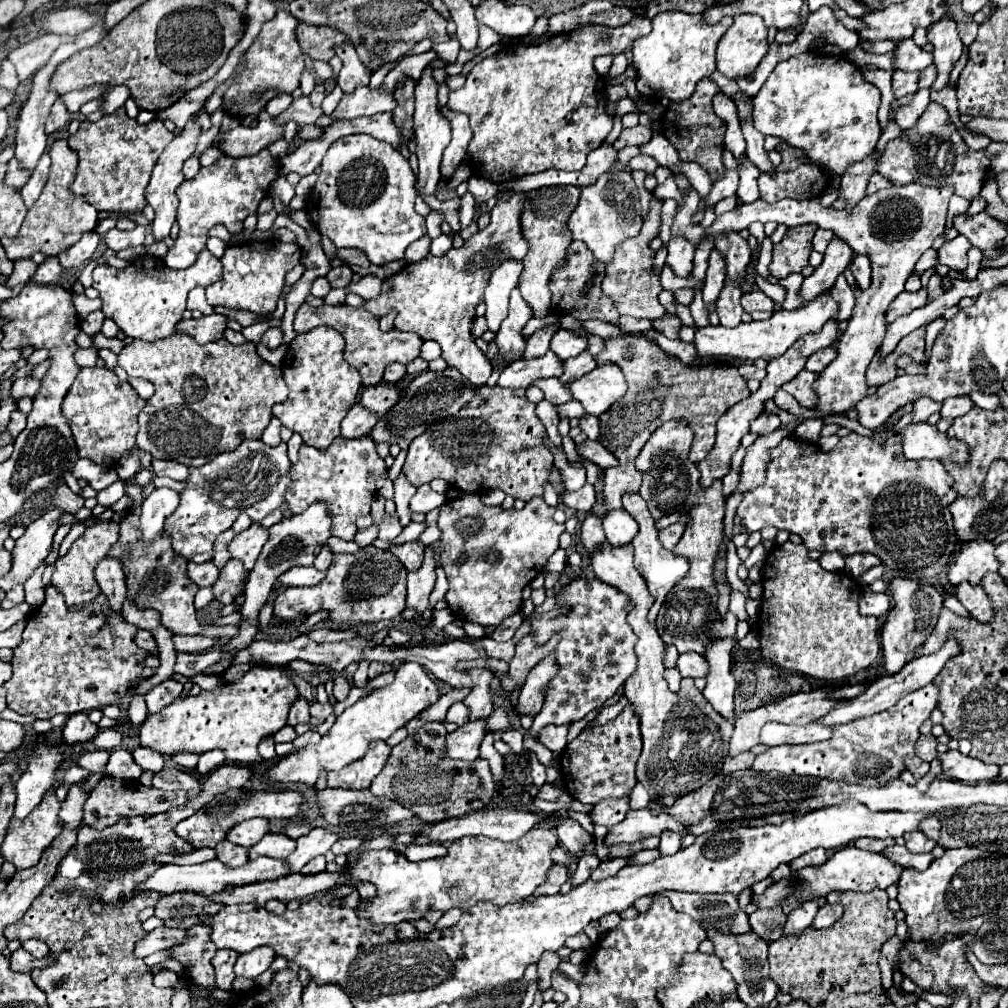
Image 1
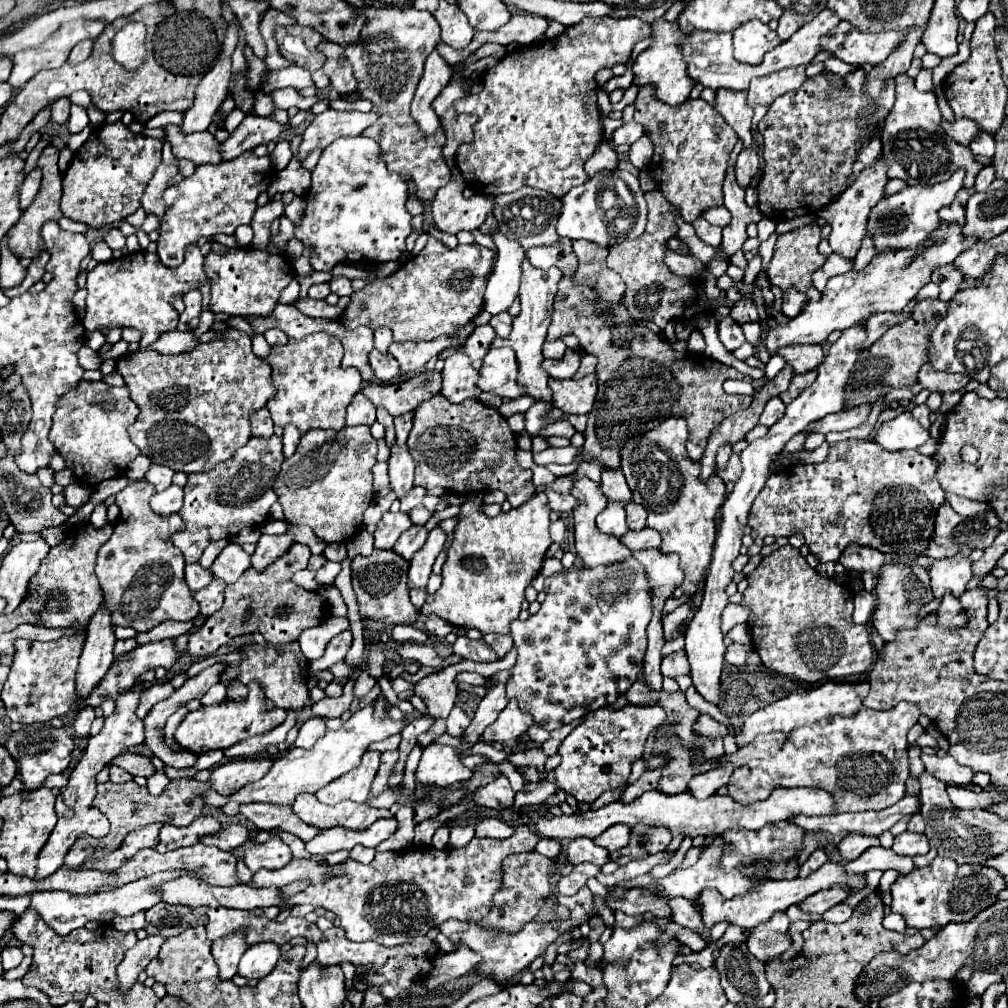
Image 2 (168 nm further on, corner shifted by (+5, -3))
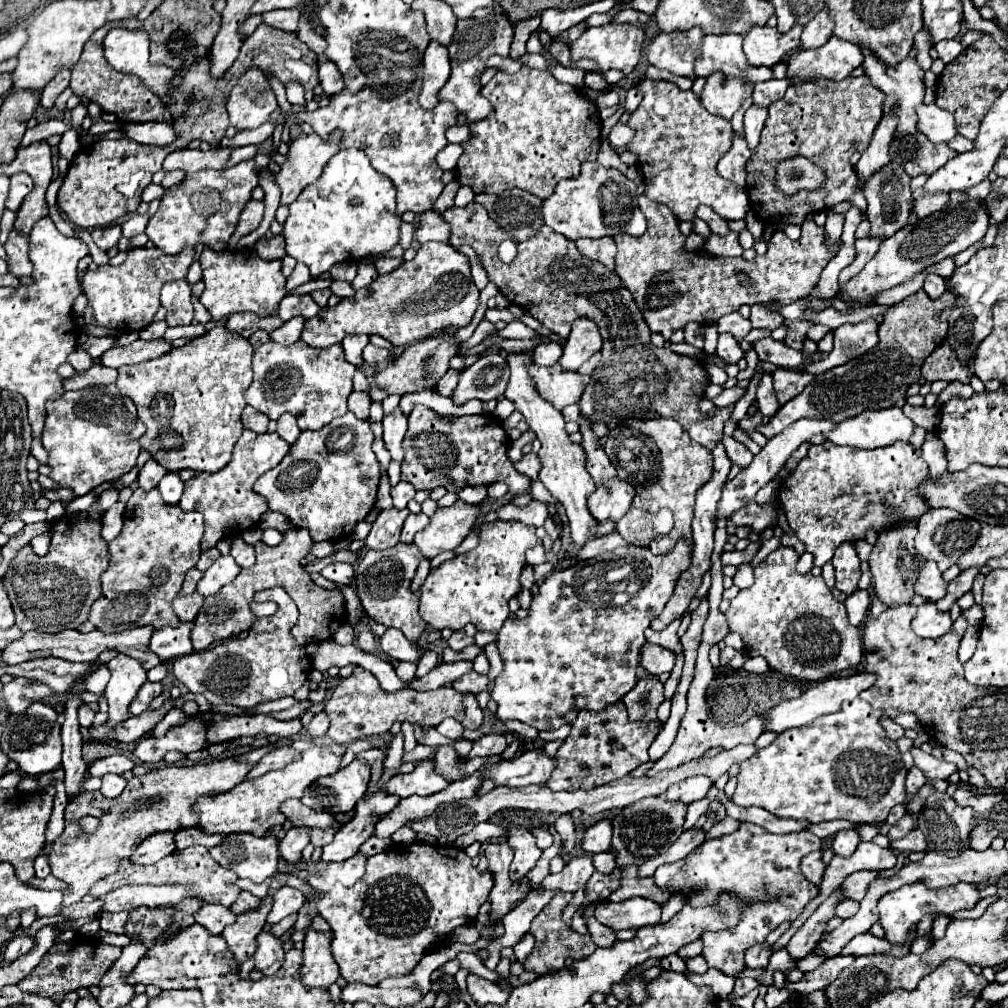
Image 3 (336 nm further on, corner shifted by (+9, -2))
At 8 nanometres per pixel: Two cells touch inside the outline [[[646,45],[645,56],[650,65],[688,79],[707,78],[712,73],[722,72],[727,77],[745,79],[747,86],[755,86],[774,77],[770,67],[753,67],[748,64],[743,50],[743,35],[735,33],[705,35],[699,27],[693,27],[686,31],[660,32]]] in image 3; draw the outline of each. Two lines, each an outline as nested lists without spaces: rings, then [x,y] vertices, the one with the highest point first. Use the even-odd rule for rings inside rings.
[[[699,27],[686,31],[660,32],[647,43],[646,57],[650,65],[670,73],[696,80],[695,60],[702,52],[705,33]]]
[[[735,33],[705,35],[702,52],[695,60],[694,73],[697,77],[707,78],[715,72],[745,79],[747,86],[755,86],[774,77],[770,67],[748,64],[743,50],[743,35]]]

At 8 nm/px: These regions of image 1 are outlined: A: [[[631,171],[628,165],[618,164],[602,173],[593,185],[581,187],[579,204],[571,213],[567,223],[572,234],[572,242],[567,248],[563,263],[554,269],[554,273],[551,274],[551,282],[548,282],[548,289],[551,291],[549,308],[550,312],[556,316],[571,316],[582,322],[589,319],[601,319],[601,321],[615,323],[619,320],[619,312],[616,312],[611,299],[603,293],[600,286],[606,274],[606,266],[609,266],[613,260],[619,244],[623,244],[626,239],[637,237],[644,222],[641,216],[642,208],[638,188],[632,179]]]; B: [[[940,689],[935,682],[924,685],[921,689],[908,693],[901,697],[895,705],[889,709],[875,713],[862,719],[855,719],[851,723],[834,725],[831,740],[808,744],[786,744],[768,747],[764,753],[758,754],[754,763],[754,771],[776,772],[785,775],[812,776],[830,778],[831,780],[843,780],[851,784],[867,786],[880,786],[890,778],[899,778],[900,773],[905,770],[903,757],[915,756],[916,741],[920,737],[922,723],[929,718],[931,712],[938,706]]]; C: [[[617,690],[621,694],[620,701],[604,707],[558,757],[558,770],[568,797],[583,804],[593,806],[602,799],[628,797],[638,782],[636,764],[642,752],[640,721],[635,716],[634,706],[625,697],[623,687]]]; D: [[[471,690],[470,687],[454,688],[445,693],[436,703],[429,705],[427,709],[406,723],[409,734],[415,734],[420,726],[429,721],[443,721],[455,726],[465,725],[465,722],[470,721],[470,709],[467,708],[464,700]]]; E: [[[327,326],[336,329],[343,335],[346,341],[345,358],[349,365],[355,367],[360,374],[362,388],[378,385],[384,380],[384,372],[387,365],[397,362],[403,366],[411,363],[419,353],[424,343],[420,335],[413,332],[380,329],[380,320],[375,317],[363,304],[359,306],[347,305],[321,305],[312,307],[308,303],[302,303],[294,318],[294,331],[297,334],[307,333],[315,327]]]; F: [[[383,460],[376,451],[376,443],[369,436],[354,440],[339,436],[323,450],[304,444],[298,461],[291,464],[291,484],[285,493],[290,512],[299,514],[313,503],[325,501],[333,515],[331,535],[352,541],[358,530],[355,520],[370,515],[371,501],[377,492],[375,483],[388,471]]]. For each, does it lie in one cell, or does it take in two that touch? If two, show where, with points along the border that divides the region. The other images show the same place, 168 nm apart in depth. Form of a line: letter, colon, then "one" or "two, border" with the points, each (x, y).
A: two, border (572, 240), (581, 241), (597, 260), (606, 265)
B: one
C: two, border (629, 704), (604, 724), (588, 726)
D: two, border (463, 701), (455, 702), (446, 711), (445, 721)
E: one
F: one

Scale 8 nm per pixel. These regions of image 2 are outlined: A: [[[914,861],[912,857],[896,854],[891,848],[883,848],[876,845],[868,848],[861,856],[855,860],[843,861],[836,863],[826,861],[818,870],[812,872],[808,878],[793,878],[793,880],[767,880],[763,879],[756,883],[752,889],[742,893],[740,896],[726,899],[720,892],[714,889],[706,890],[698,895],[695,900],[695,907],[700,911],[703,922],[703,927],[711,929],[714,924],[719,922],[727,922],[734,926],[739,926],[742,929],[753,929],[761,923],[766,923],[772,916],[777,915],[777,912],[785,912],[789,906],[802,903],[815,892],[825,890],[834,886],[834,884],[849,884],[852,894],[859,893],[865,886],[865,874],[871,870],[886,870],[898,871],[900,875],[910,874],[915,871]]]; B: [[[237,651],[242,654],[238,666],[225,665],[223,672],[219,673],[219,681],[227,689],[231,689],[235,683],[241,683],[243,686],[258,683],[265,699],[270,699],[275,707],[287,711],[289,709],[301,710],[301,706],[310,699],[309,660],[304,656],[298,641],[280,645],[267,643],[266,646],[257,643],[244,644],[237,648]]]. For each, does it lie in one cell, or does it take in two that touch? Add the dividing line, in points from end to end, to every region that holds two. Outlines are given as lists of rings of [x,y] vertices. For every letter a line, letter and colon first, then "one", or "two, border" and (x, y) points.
A: two, border (842, 862), (843, 870), (848, 875), (864, 875)
B: one

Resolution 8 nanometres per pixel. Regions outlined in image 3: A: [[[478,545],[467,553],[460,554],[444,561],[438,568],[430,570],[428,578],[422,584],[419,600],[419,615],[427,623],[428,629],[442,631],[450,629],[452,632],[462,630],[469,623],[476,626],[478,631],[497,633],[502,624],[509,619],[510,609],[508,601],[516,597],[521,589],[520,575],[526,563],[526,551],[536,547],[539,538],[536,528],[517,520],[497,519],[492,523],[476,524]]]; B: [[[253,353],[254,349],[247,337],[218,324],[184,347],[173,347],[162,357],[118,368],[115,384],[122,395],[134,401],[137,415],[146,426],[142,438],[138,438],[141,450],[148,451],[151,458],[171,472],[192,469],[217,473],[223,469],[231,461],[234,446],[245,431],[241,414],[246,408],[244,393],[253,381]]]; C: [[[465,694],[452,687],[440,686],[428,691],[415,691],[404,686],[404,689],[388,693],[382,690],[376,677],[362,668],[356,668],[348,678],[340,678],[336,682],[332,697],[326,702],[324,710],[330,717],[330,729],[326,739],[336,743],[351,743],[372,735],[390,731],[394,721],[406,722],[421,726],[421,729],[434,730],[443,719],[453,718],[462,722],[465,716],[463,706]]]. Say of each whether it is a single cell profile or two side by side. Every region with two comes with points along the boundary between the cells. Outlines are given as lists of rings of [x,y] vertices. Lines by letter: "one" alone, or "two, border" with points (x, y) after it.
A: one
B: one
C: one

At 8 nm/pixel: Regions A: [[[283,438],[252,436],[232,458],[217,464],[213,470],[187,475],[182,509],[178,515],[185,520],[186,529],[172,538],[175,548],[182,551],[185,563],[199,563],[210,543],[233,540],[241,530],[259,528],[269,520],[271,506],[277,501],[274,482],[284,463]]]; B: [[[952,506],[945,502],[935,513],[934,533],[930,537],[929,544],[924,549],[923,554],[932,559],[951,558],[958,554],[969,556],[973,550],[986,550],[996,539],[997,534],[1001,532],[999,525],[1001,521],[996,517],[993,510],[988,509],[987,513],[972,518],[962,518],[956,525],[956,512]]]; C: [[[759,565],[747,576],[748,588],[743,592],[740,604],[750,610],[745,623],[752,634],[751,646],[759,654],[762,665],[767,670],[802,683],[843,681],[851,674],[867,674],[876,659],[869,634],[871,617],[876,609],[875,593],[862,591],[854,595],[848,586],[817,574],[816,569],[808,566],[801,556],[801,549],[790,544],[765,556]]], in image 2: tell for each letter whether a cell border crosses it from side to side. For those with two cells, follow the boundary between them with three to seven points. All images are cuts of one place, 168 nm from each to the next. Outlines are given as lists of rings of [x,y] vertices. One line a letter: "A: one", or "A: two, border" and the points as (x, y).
A: one
B: one
C: two, border (854, 595), (852, 600), (852, 620), (858, 624), (866, 624), (868, 626)

